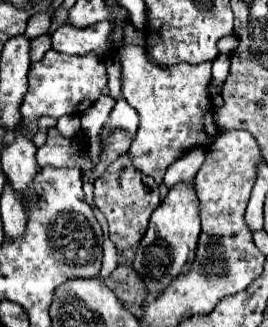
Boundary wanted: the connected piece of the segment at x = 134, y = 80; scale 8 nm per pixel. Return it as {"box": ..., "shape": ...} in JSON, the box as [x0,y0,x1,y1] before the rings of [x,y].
{"box":[117,45,219,183],"shape":[[[125,45],[117,55],[121,61],[121,97],[135,107],[141,117],[129,153],[141,173],[163,183],[165,171],[171,163],[195,147],[207,149],[219,135],[215,123],[209,123],[207,127],[207,119],[213,115],[213,103],[209,97],[211,63],[161,67],[149,61],[145,49],[139,45]]]}

